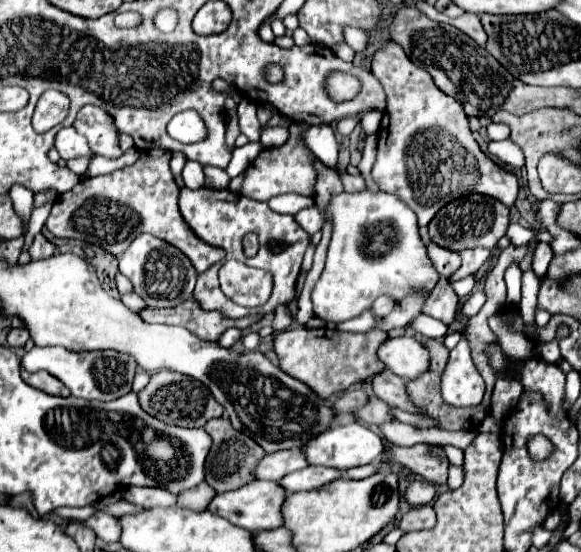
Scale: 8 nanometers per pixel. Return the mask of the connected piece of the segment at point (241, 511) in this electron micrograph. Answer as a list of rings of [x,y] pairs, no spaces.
[[[252,481],[240,489],[234,489],[230,493],[220,493],[212,499],[212,503],[208,505],[208,511],[228,519],[232,525],[238,525],[254,535],[258,535],[260,531],[270,531],[274,527],[284,527],[284,515],[282,515],[282,505],[286,501],[286,491],[282,485],[278,483],[270,483],[270,481]]]

